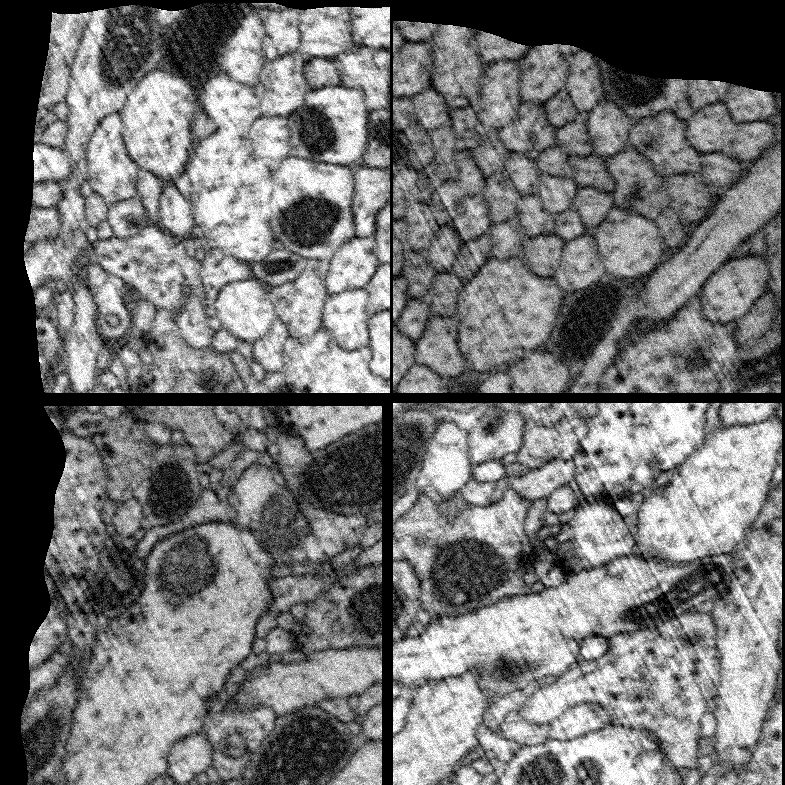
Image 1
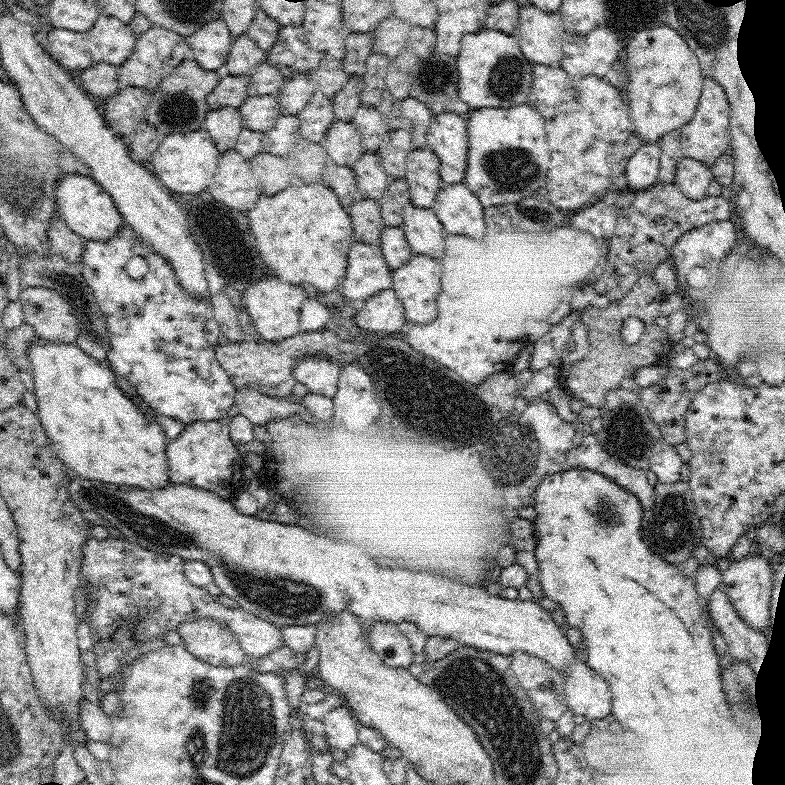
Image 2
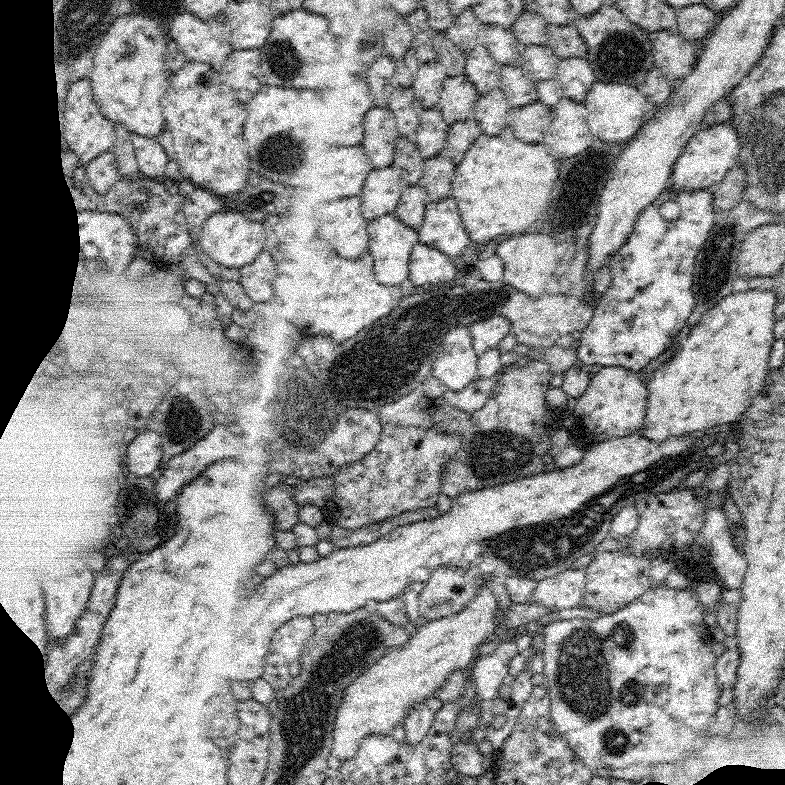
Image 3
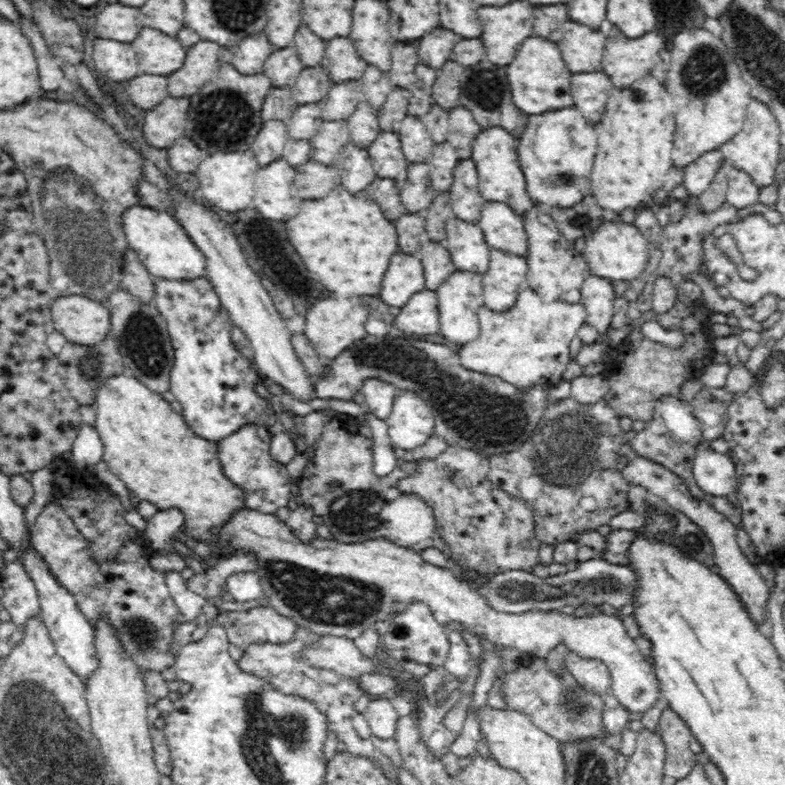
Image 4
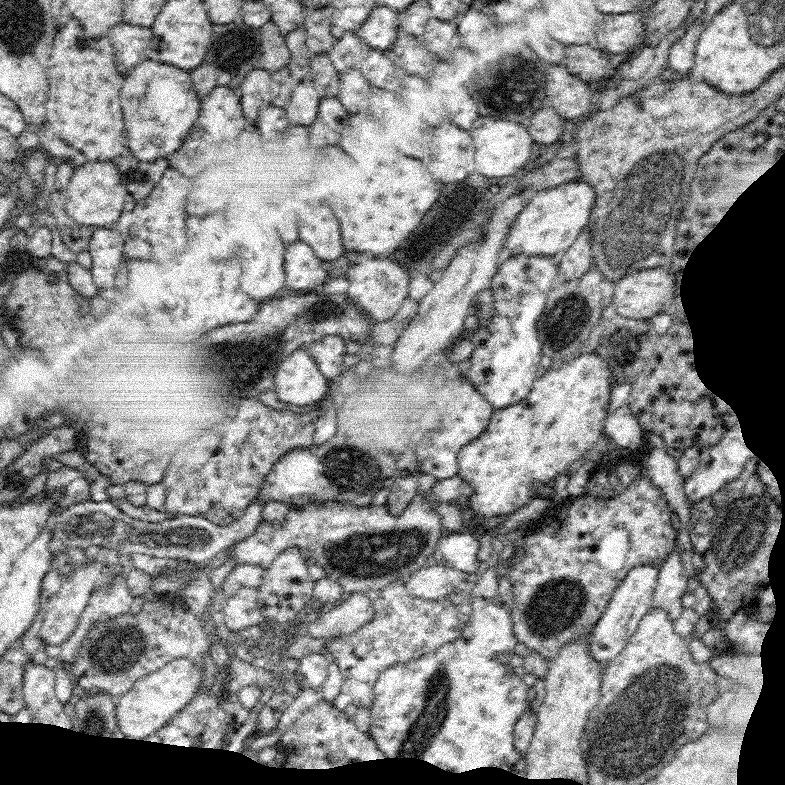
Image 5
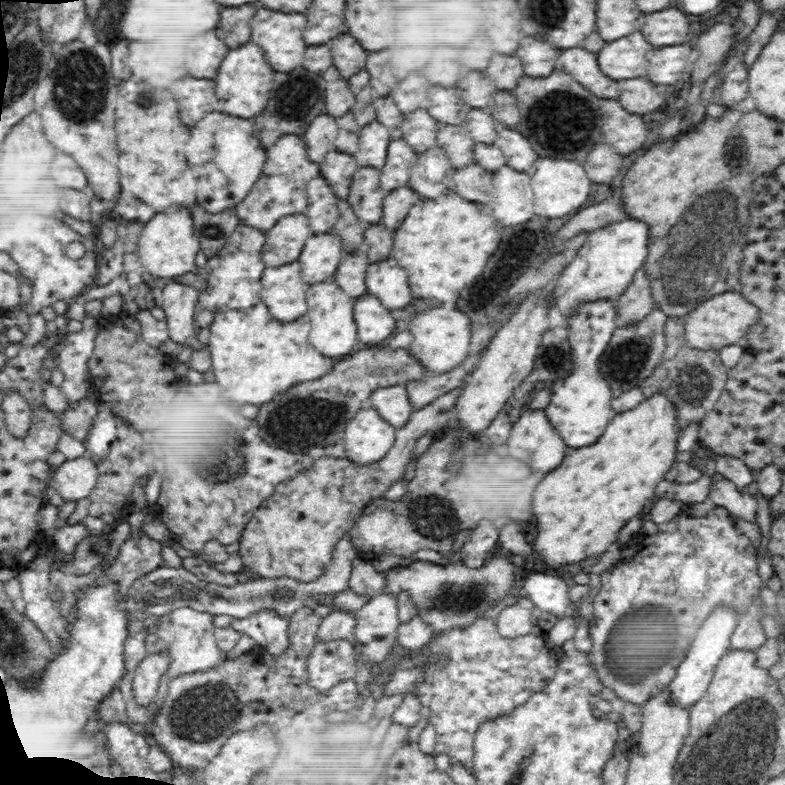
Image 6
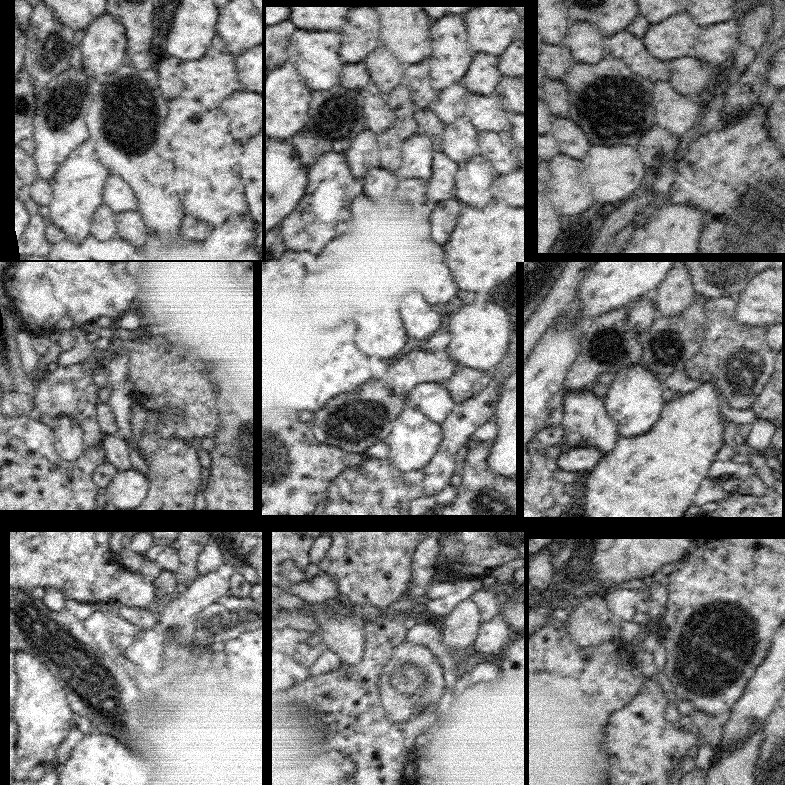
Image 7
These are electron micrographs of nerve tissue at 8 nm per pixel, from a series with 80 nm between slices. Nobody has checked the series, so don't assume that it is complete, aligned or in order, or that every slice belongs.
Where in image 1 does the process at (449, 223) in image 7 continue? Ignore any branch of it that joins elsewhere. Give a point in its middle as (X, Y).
(473, 255)

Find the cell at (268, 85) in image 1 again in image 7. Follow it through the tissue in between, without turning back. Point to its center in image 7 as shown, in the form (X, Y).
(257, 66)

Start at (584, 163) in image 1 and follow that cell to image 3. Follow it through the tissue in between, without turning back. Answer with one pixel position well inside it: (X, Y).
(564, 41)

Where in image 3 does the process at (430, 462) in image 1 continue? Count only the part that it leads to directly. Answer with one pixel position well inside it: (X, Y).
(455, 363)

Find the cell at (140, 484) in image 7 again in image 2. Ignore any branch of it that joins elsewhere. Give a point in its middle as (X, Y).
(665, 466)

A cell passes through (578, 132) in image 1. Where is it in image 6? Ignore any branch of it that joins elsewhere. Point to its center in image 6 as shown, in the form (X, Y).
(505, 71)

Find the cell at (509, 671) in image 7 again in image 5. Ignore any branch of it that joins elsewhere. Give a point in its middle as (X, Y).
(405, 626)

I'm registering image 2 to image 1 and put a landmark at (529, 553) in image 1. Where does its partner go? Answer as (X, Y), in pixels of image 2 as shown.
(270, 478)

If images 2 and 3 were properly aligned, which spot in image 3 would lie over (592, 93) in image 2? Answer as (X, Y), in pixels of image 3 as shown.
(199, 76)

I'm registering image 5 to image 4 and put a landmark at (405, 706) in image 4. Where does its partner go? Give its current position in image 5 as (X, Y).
(288, 657)

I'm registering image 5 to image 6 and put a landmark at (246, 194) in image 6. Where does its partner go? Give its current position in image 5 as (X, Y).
(176, 147)

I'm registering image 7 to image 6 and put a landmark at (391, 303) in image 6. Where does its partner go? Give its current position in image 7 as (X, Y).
(432, 296)

